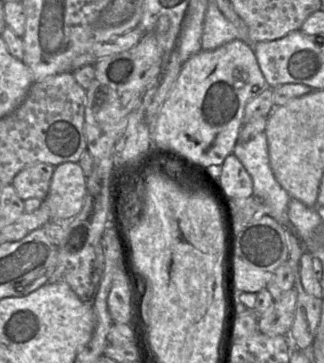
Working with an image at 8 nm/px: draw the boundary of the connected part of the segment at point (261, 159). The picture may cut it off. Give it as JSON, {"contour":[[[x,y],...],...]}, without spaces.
{"contour":[[[258,133],[248,142],[236,143],[233,154],[250,175],[253,195],[263,201],[265,214],[274,218],[284,227],[292,227],[288,222],[287,212],[291,197],[274,177],[270,167],[265,133]]]}

